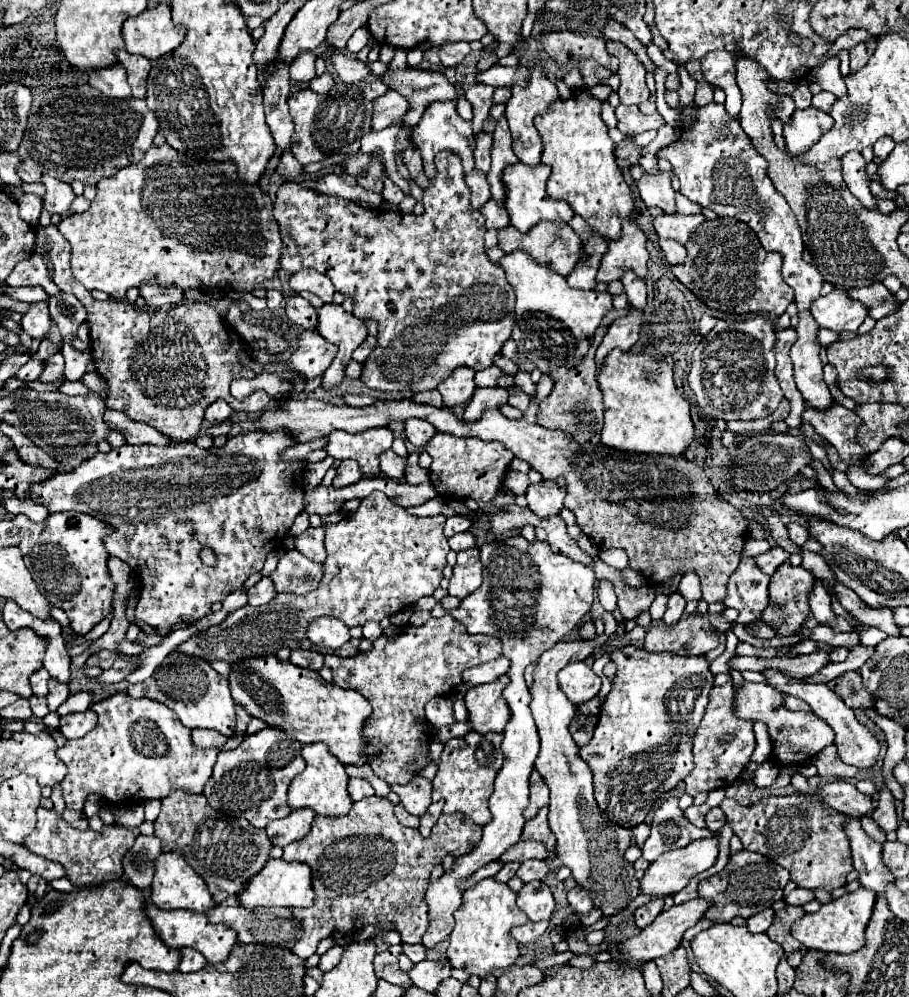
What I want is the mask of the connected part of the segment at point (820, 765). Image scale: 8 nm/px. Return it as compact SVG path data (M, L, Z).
M828 746L826 750L822 750L818 756L812 758L812 764L818 768L818 774L824 778L838 778L838 780L846 780L852 778L858 770L854 766L848 766L840 760L836 746Z

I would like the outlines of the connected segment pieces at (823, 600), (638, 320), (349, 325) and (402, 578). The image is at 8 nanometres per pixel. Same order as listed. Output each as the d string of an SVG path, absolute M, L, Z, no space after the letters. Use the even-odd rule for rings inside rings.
M814 578L814 586L810 588L808 604L810 604L810 610L820 624L826 624L828 620L834 618L834 612L830 610L830 594L818 578Z
M630 308L628 316L614 320L614 324L608 328L602 344L596 350L596 362L598 362L598 366L602 364L602 358L612 348L632 348L638 342L640 326L642 326L642 316L644 316L644 310Z
M324 304L318 308L316 332L338 346L338 354L330 368L324 372L324 388L338 386L344 378L344 368L352 360L352 352L368 336L366 324L352 314L344 312L338 304Z
M382 492L366 496L362 508L364 512L326 526L328 558L324 562L326 574L318 590L306 596L278 594L274 602L258 608L244 606L232 612L220 626L212 626L190 638L178 650L204 660L212 656L232 664L238 658L276 654L276 650L284 646L294 650L298 642L306 638L306 626L318 616L338 618L348 628L364 626L370 620L380 622L386 616L410 608L422 596L430 596L444 578L442 570L446 566L446 554L450 552L442 532L446 516L410 516Z

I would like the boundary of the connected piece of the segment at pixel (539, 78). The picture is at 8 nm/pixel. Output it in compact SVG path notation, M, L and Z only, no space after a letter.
M540 66L530 68L530 78L528 78L528 86L520 88L514 86L512 88L512 98L506 104L506 118L510 124L510 132L512 132L512 140L514 140L514 152L516 156L530 166L536 166L542 158L542 138L538 134L538 130L534 128L534 118L542 112L548 110L548 106L558 98L558 90L556 84L548 78L548 72Z

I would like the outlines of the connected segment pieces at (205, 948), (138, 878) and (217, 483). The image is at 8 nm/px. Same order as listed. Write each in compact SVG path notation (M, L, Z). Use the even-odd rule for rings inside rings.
M148 904L146 916L152 920L152 926L164 944L168 944L172 948L184 948L184 946L196 948L198 952L204 954L204 958L210 964L226 962L232 948L238 944L236 930L232 930L226 924L212 924L206 914L192 914L190 910L158 910L158 908L154 908L154 904Z
M138 834L136 844L126 852L124 856L124 876L128 882L138 886L140 890L146 890L152 882L152 870L154 860L160 854L160 842L156 836L144 836Z
M248 430L248 432L240 432L232 438L228 438L228 442L220 448L212 446L208 450L196 446L194 442L176 442L172 446L152 446L152 444L144 444L144 446L122 446L122 448L116 448L116 450L110 450L108 454L102 454L102 478L62 478L62 472L54 474L54 478L46 478L44 482L38 482L30 488L30 498L38 504L44 504L48 508L50 514L54 512L64 512L64 510L74 510L74 512L82 512L82 514L90 514L106 524L110 524L114 528L114 534L110 534L106 538L106 548L112 556L124 560L136 580L140 582L140 598L138 598L138 606L136 606L136 620L148 624L150 628L154 628L158 632L158 636L168 636L172 632L172 626L178 624L178 622L192 622L192 620L198 620L202 616L206 616L210 612L210 606L214 602L222 602L230 592L238 590L250 574L254 572L260 572L262 566L264 566L264 560L266 560L266 554L276 550L284 538L288 536L292 524L294 524L294 518L304 510L304 484L302 484L302 474L304 474L304 468L300 468L300 464L296 464L296 468L292 468L292 464L284 462L282 460L282 452L288 448L288 446L294 446L296 440L292 438L292 434L288 430ZM202 546L210 546L216 554L216 566L214 568L208 568L202 564L198 552Z

